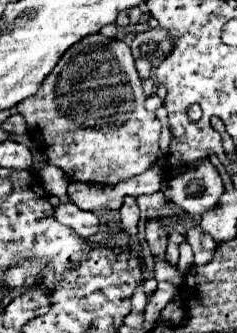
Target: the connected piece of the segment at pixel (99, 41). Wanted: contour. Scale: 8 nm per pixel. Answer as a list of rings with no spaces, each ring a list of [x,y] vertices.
[[[97,32],[73,44],[59,58],[53,72],[43,80],[39,92],[17,104],[17,112],[25,118],[27,126],[31,126],[29,130],[43,136],[37,138],[37,142],[45,150],[49,164],[61,168],[69,180],[79,178],[77,182],[119,184],[151,168],[159,152],[161,124],[155,120],[153,112],[145,110],[145,98],[129,46],[123,40],[105,38]]]

